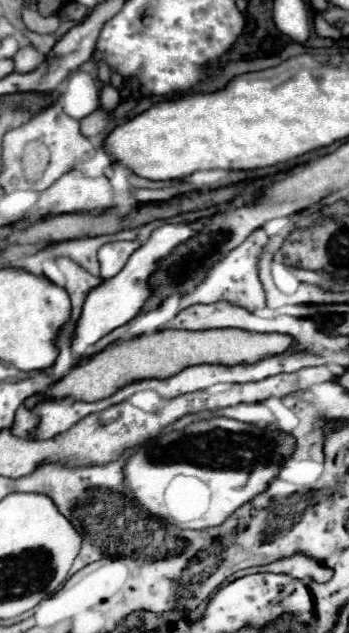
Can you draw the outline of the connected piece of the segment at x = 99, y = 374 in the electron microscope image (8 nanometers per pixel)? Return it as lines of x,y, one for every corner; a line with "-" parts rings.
239,328
227,330
163,330
151,336
139,336
127,340
119,346
105,348
95,354
89,362
73,368
63,380
53,384
45,394
51,398
73,398
83,402
95,402
101,398
109,398
119,388
129,386
131,382
147,380
147,378
169,378
179,374
181,370
197,364
221,364
221,366
237,366
237,364
255,364
263,358
279,356
293,346
293,338
289,334
259,334

